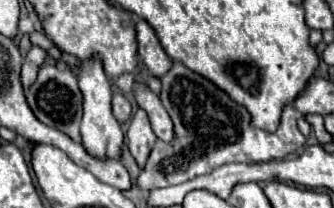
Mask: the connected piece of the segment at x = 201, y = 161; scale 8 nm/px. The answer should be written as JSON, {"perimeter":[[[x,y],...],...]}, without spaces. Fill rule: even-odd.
{"perimeter":[[[174,62],[168,74],[164,74],[160,80],[162,80],[160,100],[166,110],[172,110],[174,138],[172,142],[160,140],[156,142],[146,162],[146,170],[142,170],[138,176],[138,186],[144,190],[182,184],[196,176],[210,174],[214,168],[228,162],[252,164],[252,162],[280,160],[286,158],[290,152],[298,150],[300,146],[304,146],[306,142],[306,138],[296,126],[298,112],[294,110],[292,104],[286,104],[282,108],[276,132],[266,132],[250,124],[252,116],[242,104],[234,102],[224,90],[220,90],[208,78],[192,72],[180,62]],[[198,138],[204,138],[206,142],[200,144]]]}

